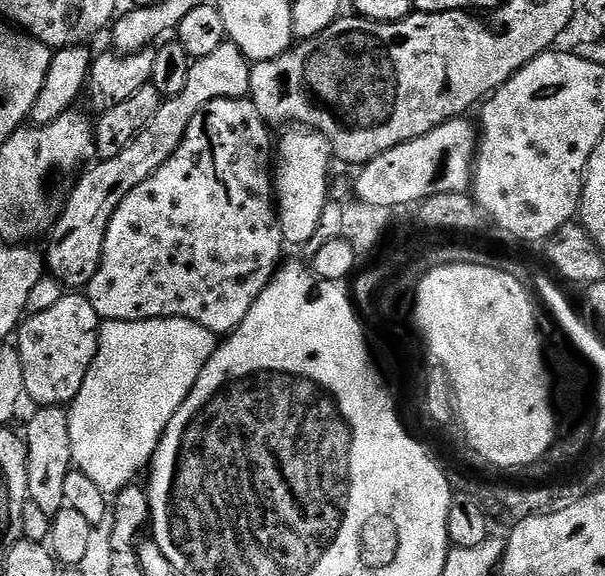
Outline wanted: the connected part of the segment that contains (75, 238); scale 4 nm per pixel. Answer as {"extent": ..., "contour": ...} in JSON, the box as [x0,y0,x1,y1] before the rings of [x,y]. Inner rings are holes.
{"extent":[45,39,251,287],"contour":[[[228,39],[224,40],[211,55],[194,60],[190,64],[187,83],[183,83],[176,95],[162,100],[155,115],[151,115],[149,122],[118,153],[90,164],[76,178],[77,186],[70,191],[69,197],[67,193],[64,198],[61,215],[49,233],[49,249],[45,251],[48,272],[56,277],[62,286],[81,287],[93,276],[97,264],[101,261],[105,227],[109,224],[111,215],[127,194],[135,191],[139,183],[155,175],[155,171],[159,171],[159,167],[163,167],[163,163],[167,163],[171,155],[175,155],[193,116],[215,99],[249,97],[250,68],[251,62],[243,56],[241,48]]]}

